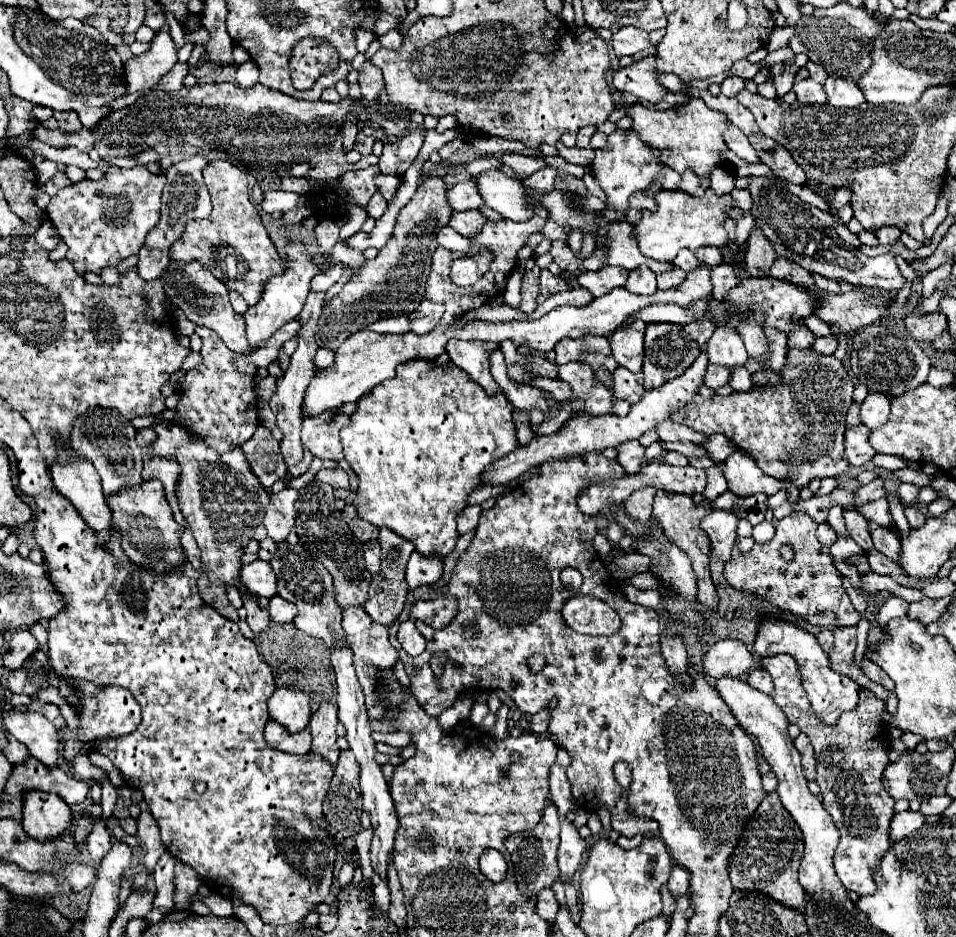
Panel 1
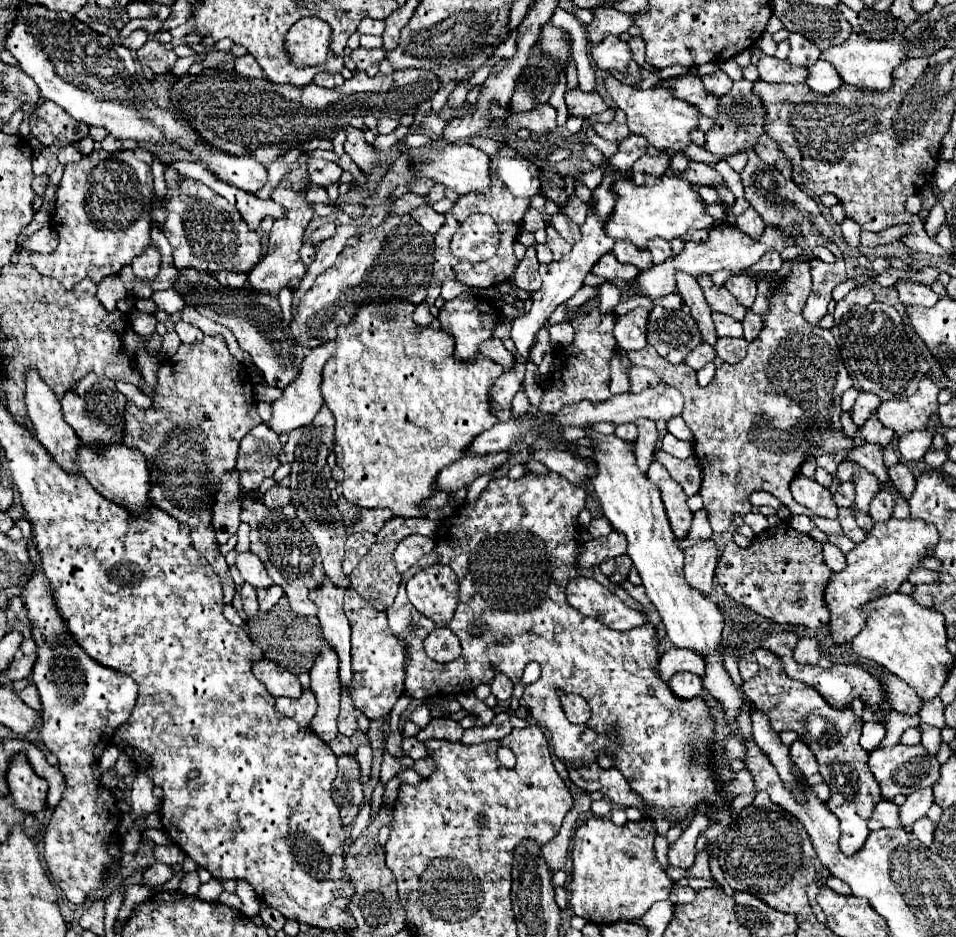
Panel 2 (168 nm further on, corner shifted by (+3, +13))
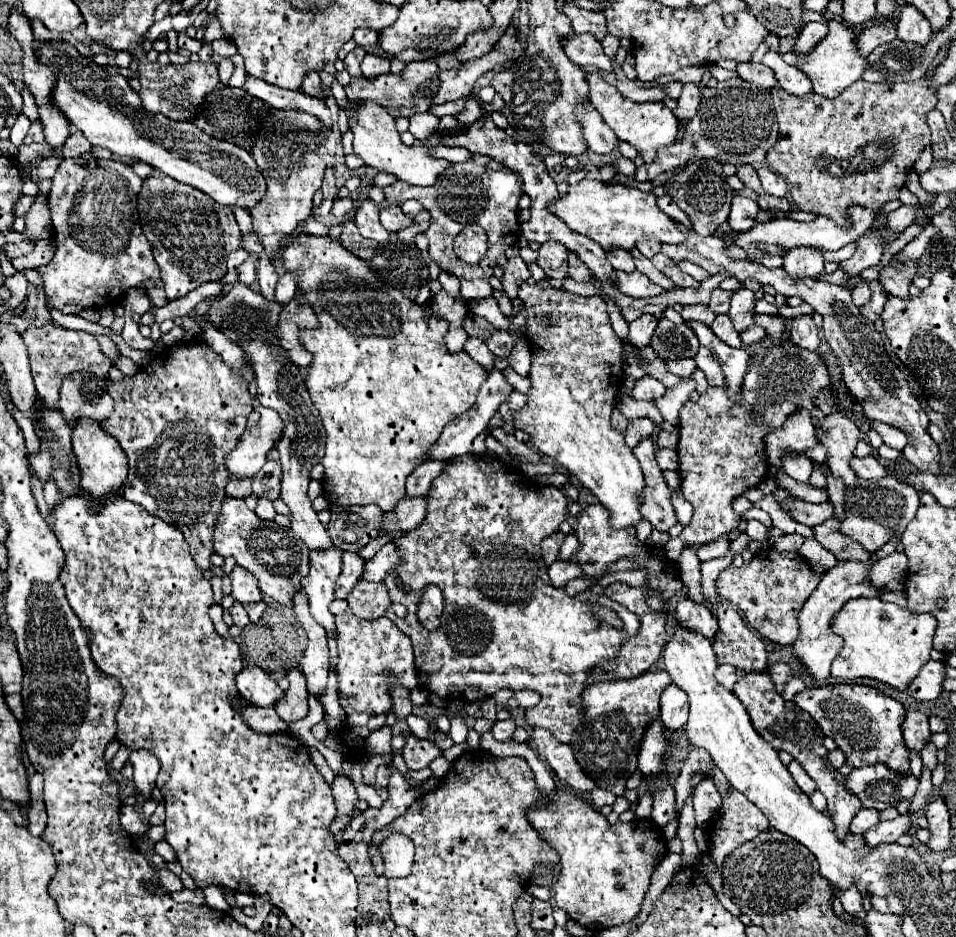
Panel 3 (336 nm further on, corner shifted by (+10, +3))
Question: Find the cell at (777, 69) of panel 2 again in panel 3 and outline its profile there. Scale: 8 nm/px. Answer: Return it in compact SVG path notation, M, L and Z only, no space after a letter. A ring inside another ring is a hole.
M744 62L744 64L738 64L736 68L738 76L746 82L752 82L760 88L766 88L766 90L772 90L778 86L778 82L774 82L774 72L764 66L764 64L752 64L752 62Z

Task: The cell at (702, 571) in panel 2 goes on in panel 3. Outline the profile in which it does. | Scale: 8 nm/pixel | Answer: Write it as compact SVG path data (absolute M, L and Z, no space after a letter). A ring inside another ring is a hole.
M686 594L680 596L680 600L676 604L676 618L682 626L702 632L710 640L714 638L714 632L718 630L718 622L710 614L710 610L706 606L698 606L696 602L690 602L690 598L686 598Z

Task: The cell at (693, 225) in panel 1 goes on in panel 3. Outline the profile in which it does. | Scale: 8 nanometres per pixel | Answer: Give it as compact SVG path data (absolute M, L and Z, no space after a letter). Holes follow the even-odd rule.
M582 180L576 186L570 186L568 194L564 198L558 198L556 204L548 210L554 212L560 220L564 220L570 230L592 238L604 250L610 250L614 246L632 250L640 238L658 238L662 244L682 242L682 230L678 228L674 218L670 218L658 208L656 200L658 198L654 194L624 184Z

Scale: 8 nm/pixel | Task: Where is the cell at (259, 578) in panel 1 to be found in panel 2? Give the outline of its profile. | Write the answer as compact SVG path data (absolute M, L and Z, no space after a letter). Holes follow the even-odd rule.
M253 552L237 554L237 564L235 566L241 572L243 580L249 582L251 586L255 586L255 588L269 588L269 586L273 586L273 582L269 580L259 556L255 556Z

